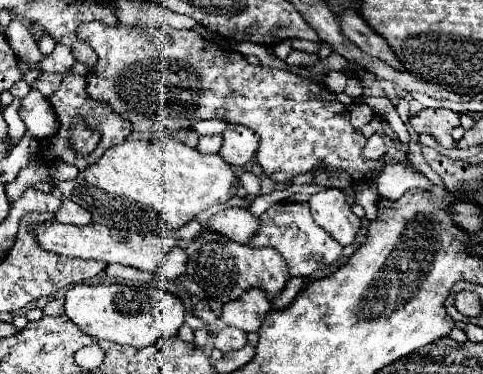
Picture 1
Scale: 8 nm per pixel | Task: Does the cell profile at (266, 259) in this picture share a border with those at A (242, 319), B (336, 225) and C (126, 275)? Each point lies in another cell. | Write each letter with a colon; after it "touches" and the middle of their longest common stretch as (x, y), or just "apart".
A: touches (246, 291)
B: apart
C: apart

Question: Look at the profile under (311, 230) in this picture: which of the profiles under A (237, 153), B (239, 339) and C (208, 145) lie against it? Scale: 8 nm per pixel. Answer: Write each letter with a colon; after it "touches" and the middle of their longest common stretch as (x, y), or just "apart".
A: apart
B: apart
C: apart

